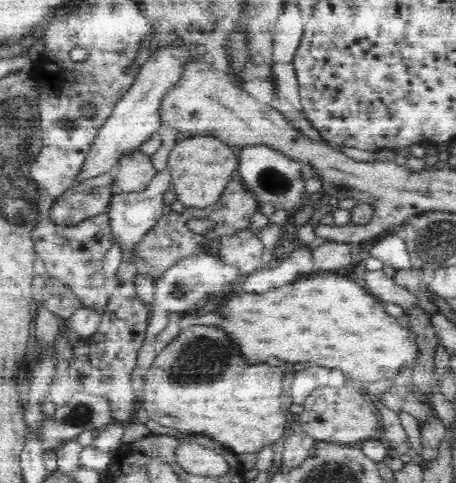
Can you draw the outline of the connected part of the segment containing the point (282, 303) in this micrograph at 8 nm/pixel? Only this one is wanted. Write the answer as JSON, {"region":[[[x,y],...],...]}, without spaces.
{"region":[[[315,276],[309,280],[297,280],[285,284],[281,288],[271,288],[263,294],[251,292],[235,292],[225,298],[223,322],[219,328],[227,332],[227,336],[239,346],[243,358],[249,364],[267,362],[267,358],[279,358],[285,362],[317,362],[327,368],[341,368],[345,378],[375,382],[377,380],[395,380],[393,376],[408,365],[412,368],[419,353],[417,339],[413,331],[401,326],[395,318],[387,316],[383,304],[375,302],[375,298],[359,282],[351,282],[343,276]]]}

